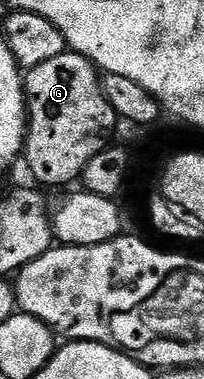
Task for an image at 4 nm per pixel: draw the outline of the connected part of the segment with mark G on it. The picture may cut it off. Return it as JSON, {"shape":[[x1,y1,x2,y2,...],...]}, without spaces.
{"shape":[[64,53,26,72,23,97,27,103,27,138,22,158,27,159,32,177,44,183,39,184,44,188,76,182,85,165,109,146,111,126,117,123,115,110,103,95,100,72,85,56]]}

